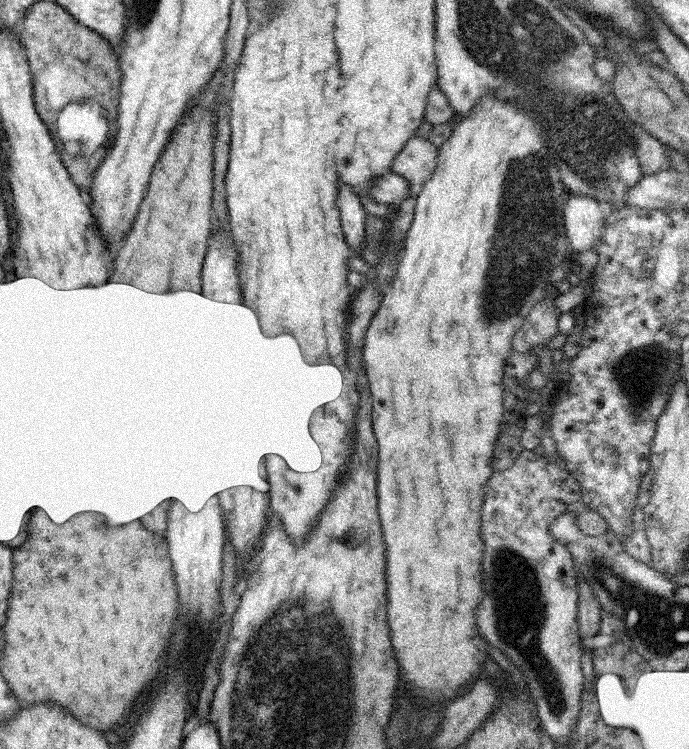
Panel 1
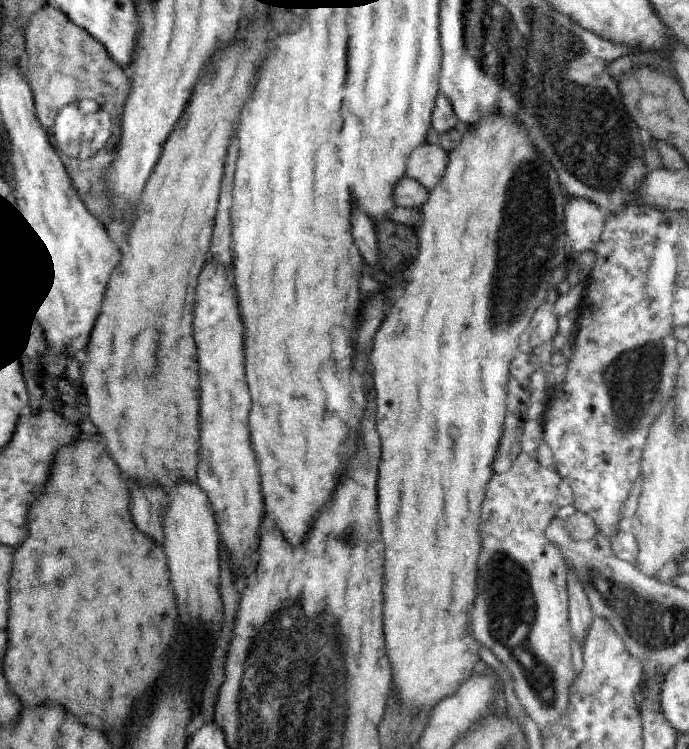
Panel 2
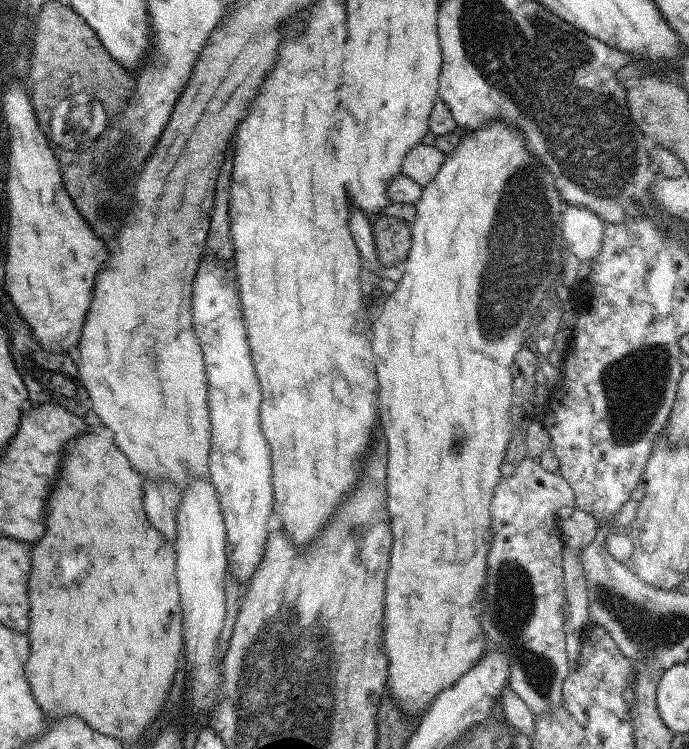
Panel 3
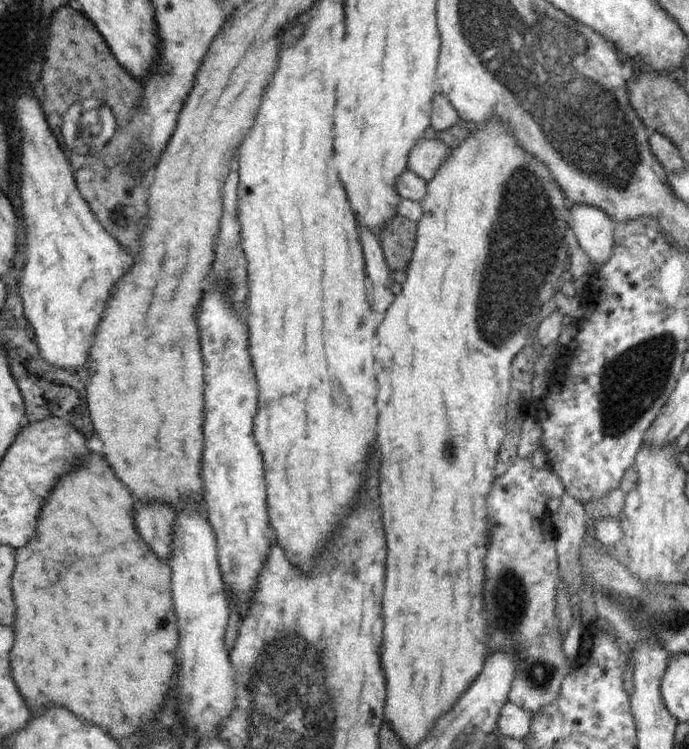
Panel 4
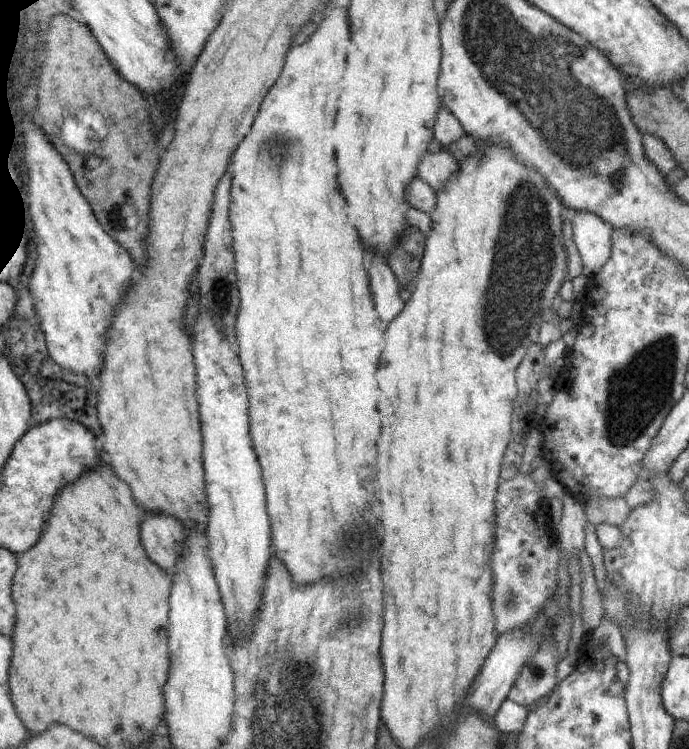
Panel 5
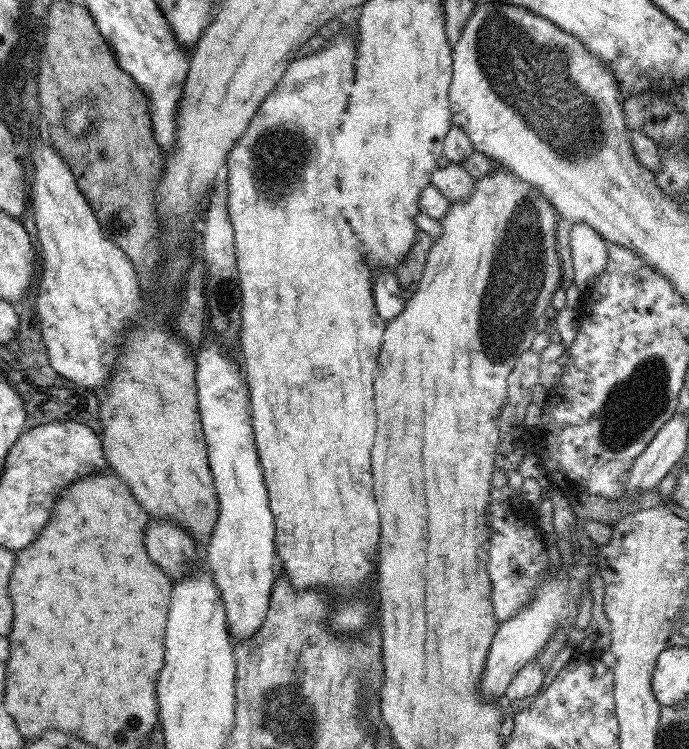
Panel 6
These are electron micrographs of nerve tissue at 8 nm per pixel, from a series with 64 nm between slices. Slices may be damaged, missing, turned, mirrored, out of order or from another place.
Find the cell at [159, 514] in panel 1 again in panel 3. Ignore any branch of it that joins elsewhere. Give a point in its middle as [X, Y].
[153, 504]

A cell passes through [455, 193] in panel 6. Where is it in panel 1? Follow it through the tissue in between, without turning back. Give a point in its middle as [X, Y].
[416, 162]

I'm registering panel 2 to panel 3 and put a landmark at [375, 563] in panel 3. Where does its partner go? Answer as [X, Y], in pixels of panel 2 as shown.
[370, 571]

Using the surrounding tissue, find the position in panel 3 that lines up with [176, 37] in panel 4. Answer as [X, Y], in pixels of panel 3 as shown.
[173, 29]

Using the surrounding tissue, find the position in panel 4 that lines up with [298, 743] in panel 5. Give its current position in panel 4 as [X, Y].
[300, 743]

